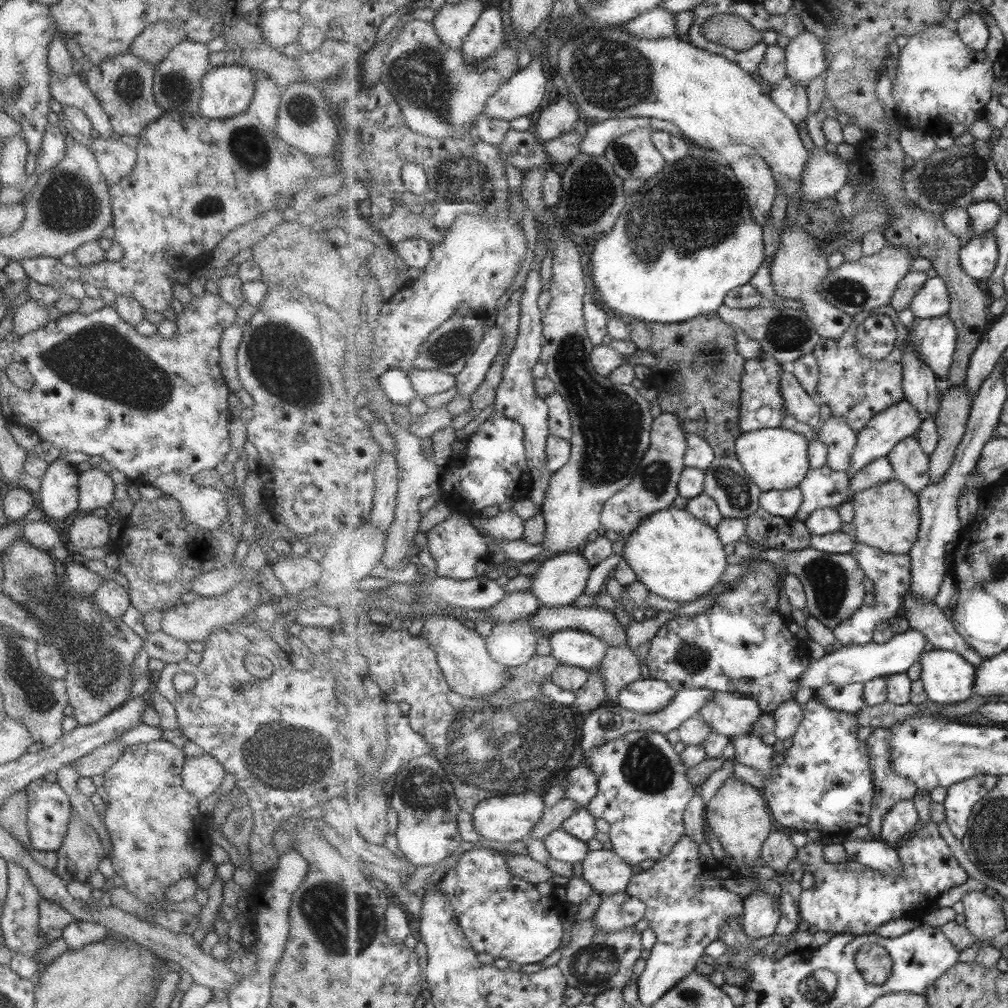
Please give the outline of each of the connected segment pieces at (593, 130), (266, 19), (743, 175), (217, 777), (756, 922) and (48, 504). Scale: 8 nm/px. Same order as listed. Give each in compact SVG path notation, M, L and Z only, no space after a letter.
M644 117L609 119L584 128L581 153L603 156L613 141L639 128L650 128L650 119Z
M276 10L261 11L258 30L264 42L271 47L281 49L298 40L299 30L305 25L297 11Z
M746 144L727 146L717 152L726 159L727 165L735 174L739 190L747 196L747 201L751 204L753 218L764 227L778 189L771 166L754 148Z
M204 754L199 757L185 758L181 769L183 788L197 801L214 794L226 772L215 758Z
M767 893L749 895L745 899L742 918L743 929L752 940L775 934L775 928L781 920L781 902Z
M62 459L49 463L41 478L40 491L35 495L36 507L55 520L78 513L78 472Z

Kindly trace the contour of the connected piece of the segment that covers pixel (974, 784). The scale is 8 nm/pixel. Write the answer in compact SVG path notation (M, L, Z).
M979 774L966 781L958 782L946 790L944 800L946 822L957 839L963 840L967 836L968 822L974 806L985 798L998 782L999 777Z

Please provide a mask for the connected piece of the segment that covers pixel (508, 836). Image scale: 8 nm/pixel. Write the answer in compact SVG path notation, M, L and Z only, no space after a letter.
M535 793L491 797L481 801L472 814L474 828L485 839L507 845L509 842L515 842L515 840L529 838L533 834L535 825L543 817L545 809L544 797Z

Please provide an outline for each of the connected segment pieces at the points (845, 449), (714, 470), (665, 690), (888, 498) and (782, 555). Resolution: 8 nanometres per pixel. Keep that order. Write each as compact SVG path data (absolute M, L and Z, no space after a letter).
M832 415L818 427L817 435L829 450L828 466L838 472L848 472L858 443L858 434L843 417Z
M717 457L705 475L704 494L717 502L724 518L745 520L760 510L762 491L738 459Z
M641 679L623 688L618 704L638 713L659 713L673 702L677 690L668 682L659 679Z
M898 479L879 484L854 494L851 504L855 513L851 523L857 541L897 555L907 554L913 549L921 525L920 499L906 484Z
M809 547L801 551L761 549L755 550L755 556L751 555L751 557L741 557L734 553L728 557L731 564L741 565L749 560L754 560L754 558L765 558L769 563L784 567L787 573L797 575L803 581L810 609L809 615L817 618L830 629L840 626L843 620L851 618L865 604L865 596L867 596L867 590L865 590L866 572L852 553L831 554Z

